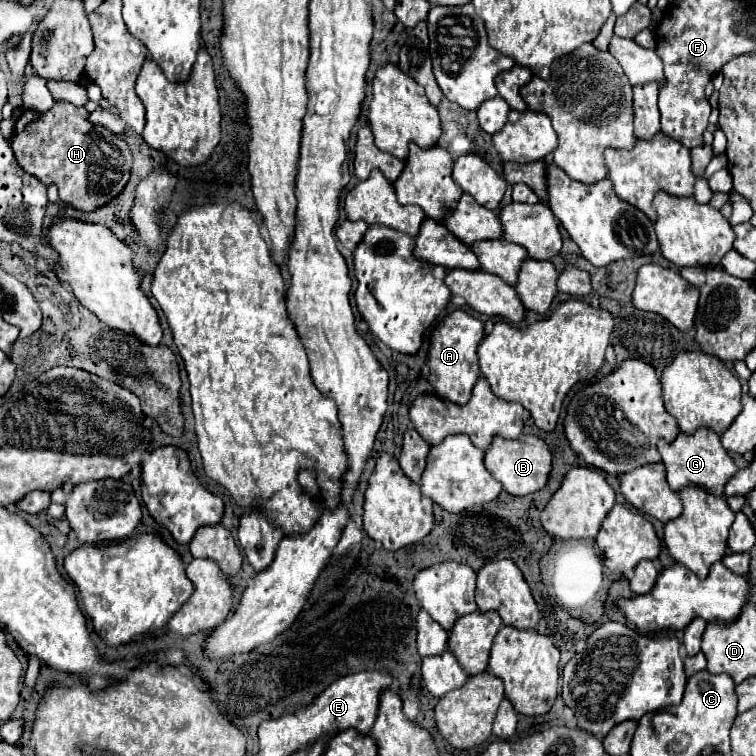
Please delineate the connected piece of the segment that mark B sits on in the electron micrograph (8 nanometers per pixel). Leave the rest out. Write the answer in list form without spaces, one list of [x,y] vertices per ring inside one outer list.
[[[521,435],[519,439],[513,439],[513,441],[495,437],[491,447],[485,451],[485,467],[503,485],[507,493],[529,495],[545,487],[551,471],[551,451],[543,439],[533,435]]]

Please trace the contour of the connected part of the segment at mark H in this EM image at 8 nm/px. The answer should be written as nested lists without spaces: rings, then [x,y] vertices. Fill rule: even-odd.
[[[57,101],[45,113],[25,111],[17,119],[15,133],[11,137],[11,147],[15,151],[19,165],[27,173],[33,173],[39,179],[43,179],[47,185],[57,183],[59,197],[81,211],[93,211],[93,209],[101,207],[103,203],[111,201],[113,197],[117,197],[123,191],[123,187],[127,185],[129,173],[131,173],[131,149],[127,147],[127,143],[119,135],[111,133],[109,129],[91,125],[87,121],[87,115],[89,113],[83,107],[75,107],[67,101]]]

